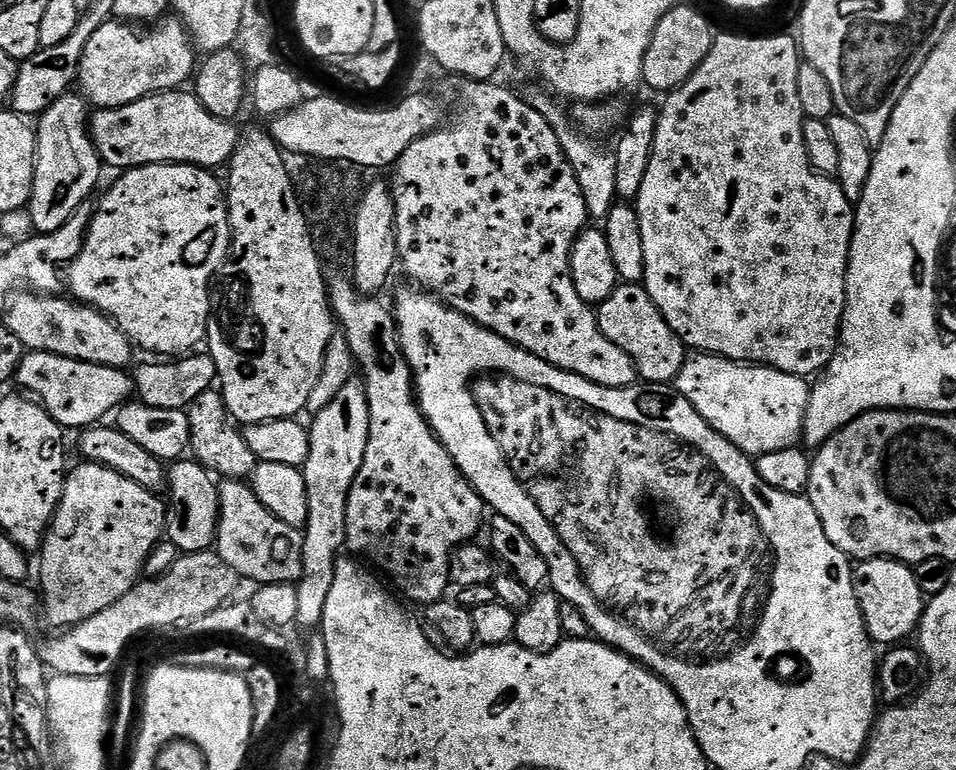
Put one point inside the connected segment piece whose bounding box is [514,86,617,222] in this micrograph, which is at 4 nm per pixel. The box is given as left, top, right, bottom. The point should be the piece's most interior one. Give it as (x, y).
(595, 167)

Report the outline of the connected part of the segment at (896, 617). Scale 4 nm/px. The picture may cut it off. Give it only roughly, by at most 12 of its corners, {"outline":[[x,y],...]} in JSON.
{"outline":[[899,560],[855,565],[873,645],[915,633],[926,597]]}

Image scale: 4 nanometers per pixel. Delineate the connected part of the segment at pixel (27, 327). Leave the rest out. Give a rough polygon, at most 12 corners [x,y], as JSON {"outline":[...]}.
{"outline":[[28,290],[6,323],[25,349],[127,369],[134,345],[97,308]]}

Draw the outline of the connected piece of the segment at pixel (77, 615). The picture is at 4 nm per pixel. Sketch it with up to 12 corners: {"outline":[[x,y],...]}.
{"outline":[[67,473],[38,549],[42,612],[86,622],[141,579],[157,493]]}

